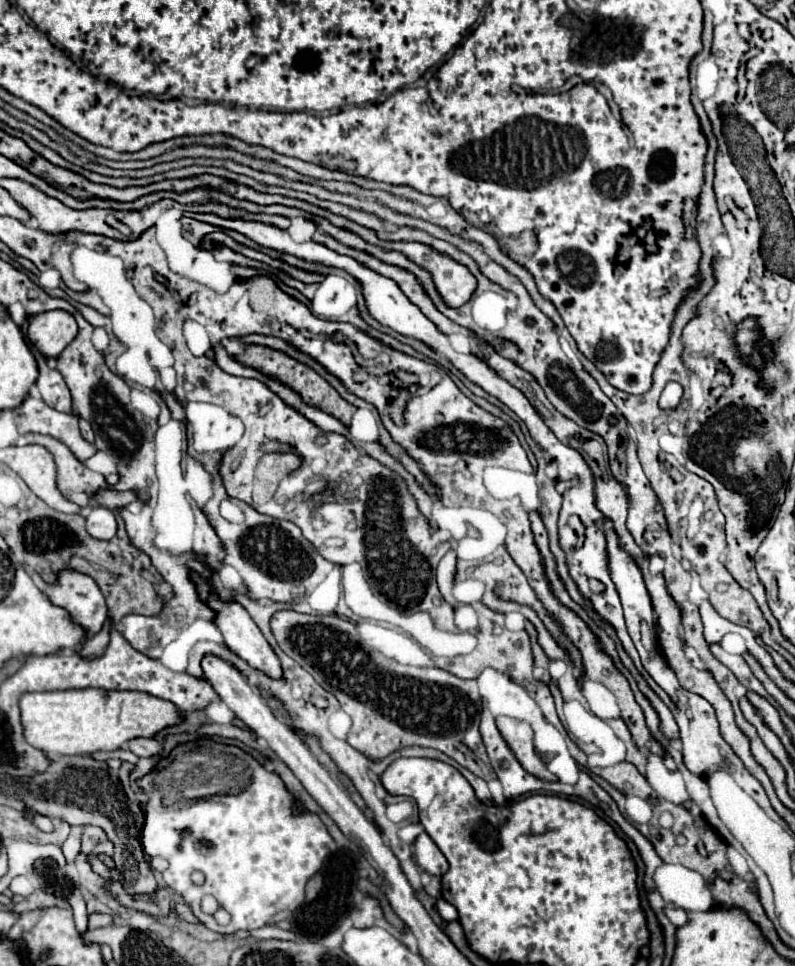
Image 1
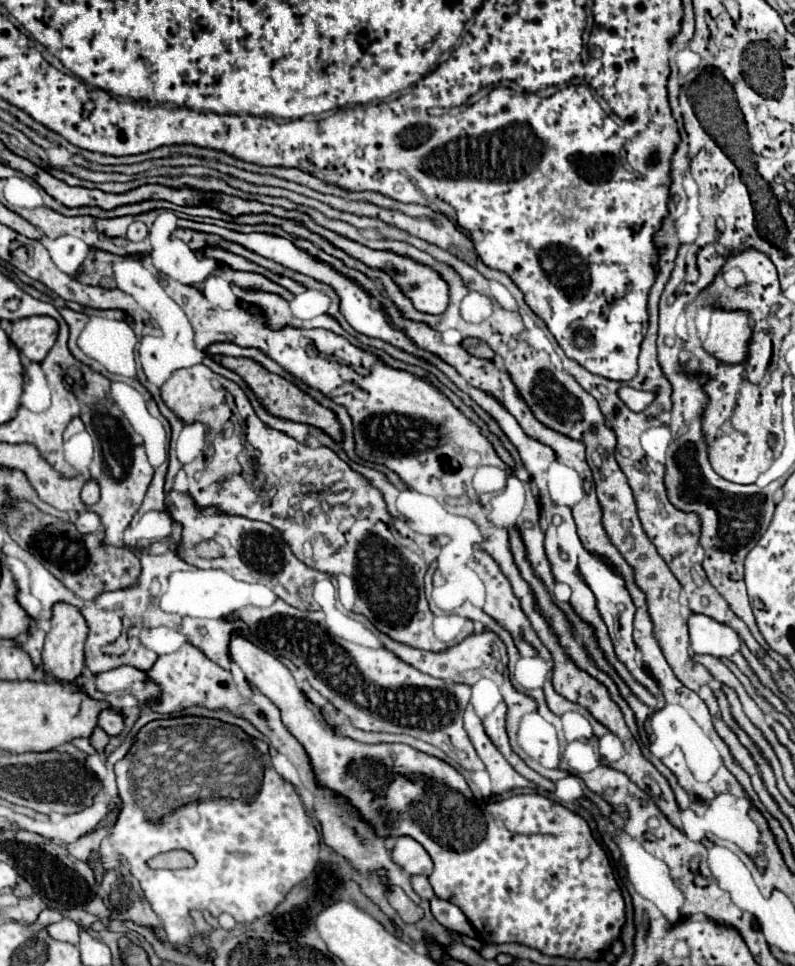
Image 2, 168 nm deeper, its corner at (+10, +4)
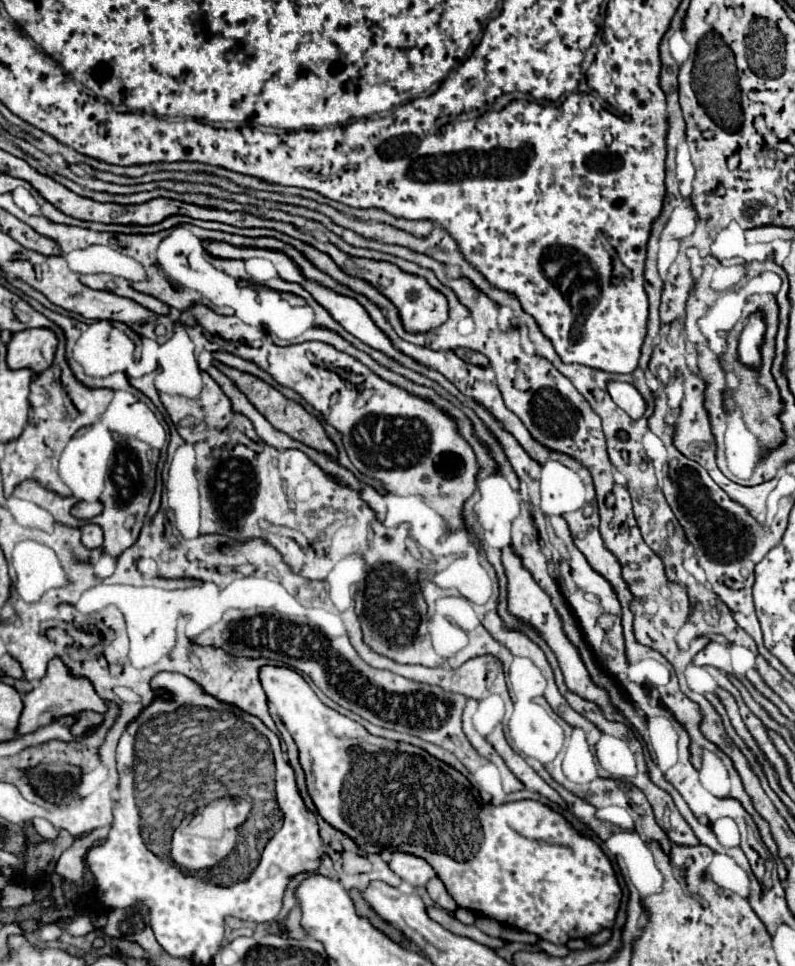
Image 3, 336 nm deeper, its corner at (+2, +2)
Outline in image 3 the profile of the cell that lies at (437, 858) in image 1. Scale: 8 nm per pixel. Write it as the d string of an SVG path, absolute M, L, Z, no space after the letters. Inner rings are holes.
M394 852L392 860L388 864L390 864L390 870L394 874L398 874L404 882L408 882L414 888L424 886L430 878L436 876L434 868L426 860L422 860L418 856L412 856L412 854Z

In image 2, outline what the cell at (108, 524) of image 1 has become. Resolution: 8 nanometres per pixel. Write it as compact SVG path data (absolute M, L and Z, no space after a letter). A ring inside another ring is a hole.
M84 512L74 524L82 534L94 534L100 528L100 516L96 516L96 512Z

